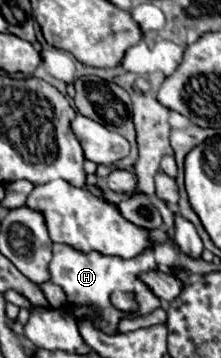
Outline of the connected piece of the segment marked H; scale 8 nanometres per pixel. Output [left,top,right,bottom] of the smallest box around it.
[49,244,161,334]

